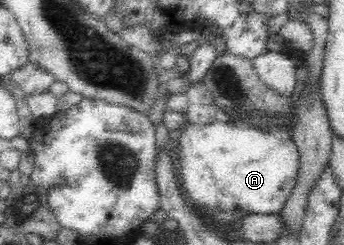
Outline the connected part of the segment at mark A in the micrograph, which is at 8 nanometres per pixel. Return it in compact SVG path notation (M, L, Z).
M219 118L215 122L200 126L186 123L185 130L177 141L180 169L179 185L190 204L207 206L223 211L241 210L245 214L273 214L279 212L293 188L299 170L299 149L291 136L271 131L264 131L251 125L231 123Z

